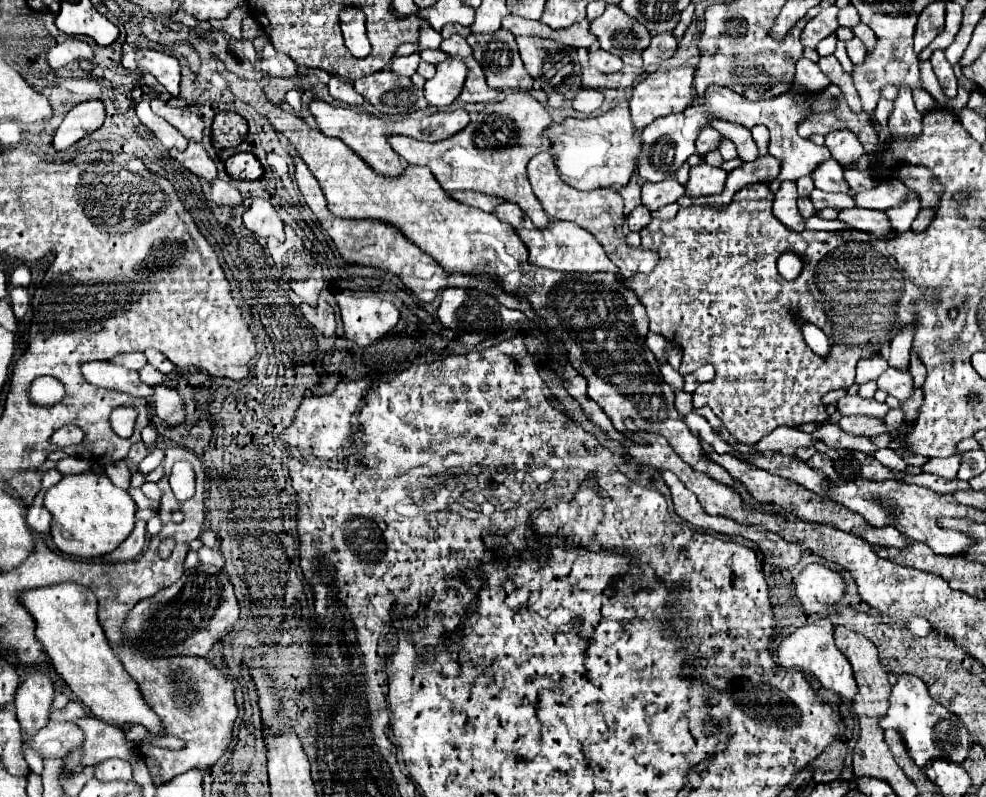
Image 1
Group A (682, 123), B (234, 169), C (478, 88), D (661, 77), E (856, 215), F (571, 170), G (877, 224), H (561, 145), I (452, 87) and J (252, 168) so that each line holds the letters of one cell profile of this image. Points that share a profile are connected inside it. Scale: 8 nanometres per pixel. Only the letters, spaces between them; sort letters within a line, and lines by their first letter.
A
B J
C
D
E G
F H
I

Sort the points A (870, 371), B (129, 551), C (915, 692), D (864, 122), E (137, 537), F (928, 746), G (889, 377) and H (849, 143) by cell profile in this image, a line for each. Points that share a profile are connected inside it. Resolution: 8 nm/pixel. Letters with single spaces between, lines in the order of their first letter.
A
B E
C F
D
G
H

